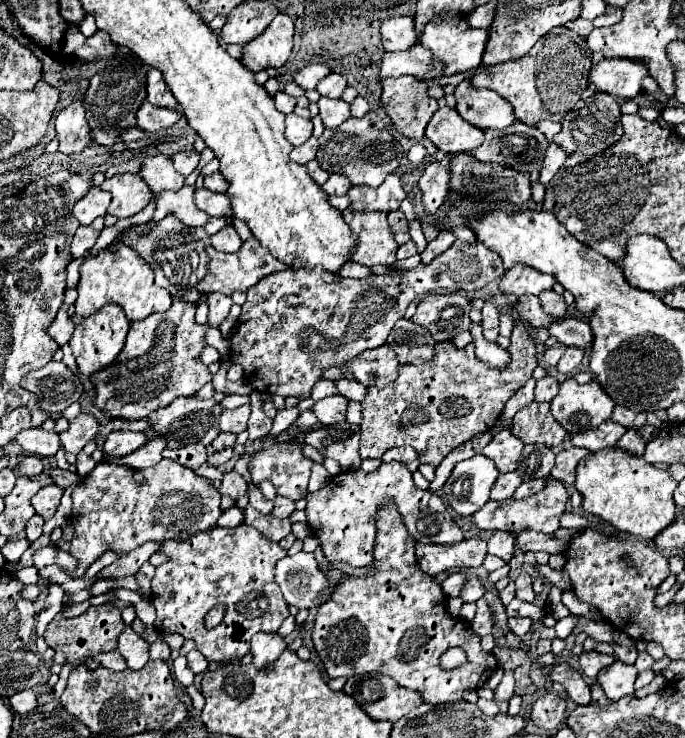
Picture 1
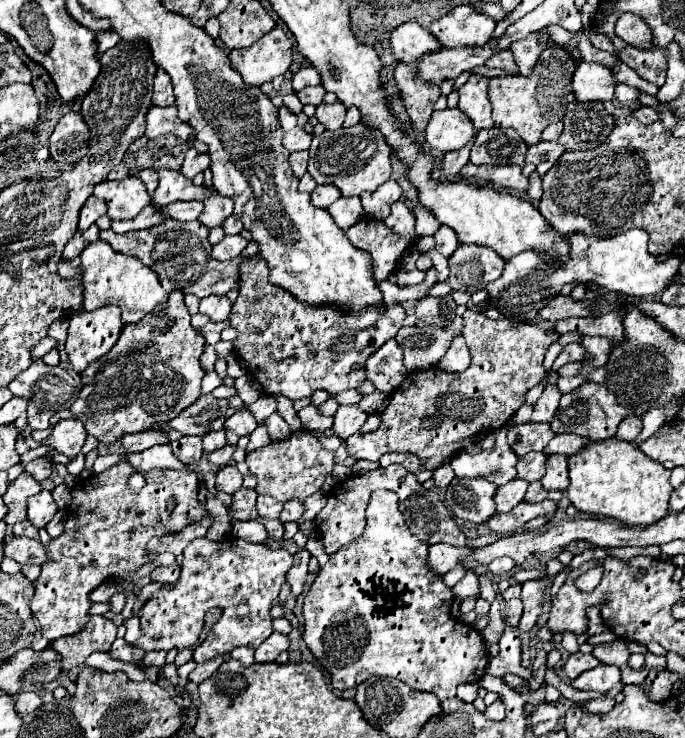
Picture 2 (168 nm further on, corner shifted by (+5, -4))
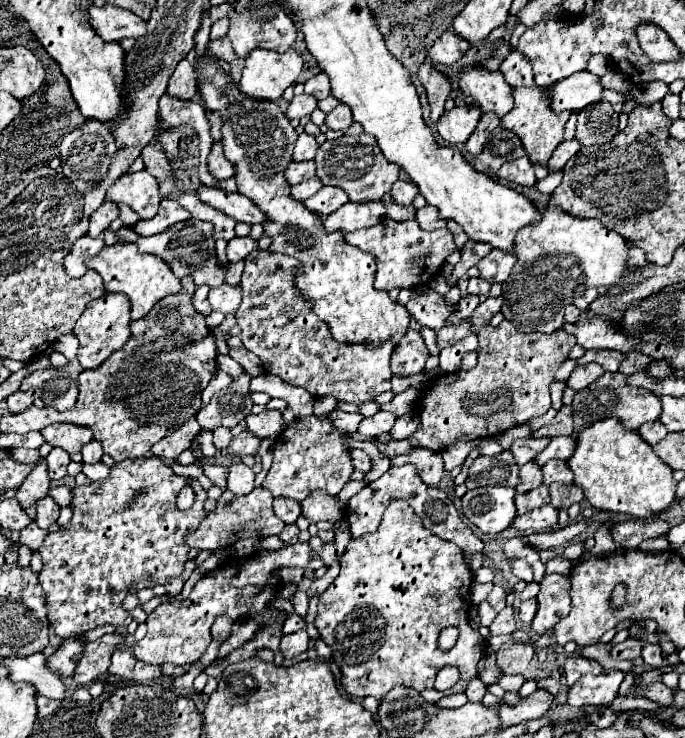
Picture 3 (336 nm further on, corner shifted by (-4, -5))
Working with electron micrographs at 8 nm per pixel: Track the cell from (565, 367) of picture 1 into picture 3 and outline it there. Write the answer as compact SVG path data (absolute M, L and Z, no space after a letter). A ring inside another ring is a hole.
M596 363L578 365L578 367L572 371L572 375L570 375L570 379L566 381L566 385L568 385L570 389L574 389L574 391L580 391L580 389L588 387L592 381L596 381L596 377L600 377L600 375L604 375L604 369L602 369L600 365L596 365Z

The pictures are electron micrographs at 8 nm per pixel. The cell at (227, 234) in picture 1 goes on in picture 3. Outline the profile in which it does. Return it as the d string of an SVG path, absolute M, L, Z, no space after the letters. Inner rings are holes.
M234 237L232 241L228 241L228 261L230 263L238 263L242 259L248 257L250 251L254 251L258 247L258 241L254 241L252 237Z

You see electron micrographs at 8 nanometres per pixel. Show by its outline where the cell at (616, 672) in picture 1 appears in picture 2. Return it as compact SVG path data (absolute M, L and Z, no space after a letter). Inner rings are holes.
M603 664L571 680L571 686L577 690L597 690L603 694L619 684L621 684L621 670L617 666L603 666Z

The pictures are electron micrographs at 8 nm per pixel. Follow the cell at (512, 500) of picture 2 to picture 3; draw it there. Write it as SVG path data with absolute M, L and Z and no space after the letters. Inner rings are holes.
M540 485L538 489L532 489L524 495L516 495L516 507L518 507L518 513L528 513L532 509L538 509L542 505L548 505L550 503L550 491L546 485Z

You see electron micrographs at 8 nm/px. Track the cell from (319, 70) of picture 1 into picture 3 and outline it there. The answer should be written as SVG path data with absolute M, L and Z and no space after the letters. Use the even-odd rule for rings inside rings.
M320 73L316 77L312 77L310 81L304 83L304 91L312 97L316 97L318 101L320 99L326 99L330 95L330 79L326 73Z

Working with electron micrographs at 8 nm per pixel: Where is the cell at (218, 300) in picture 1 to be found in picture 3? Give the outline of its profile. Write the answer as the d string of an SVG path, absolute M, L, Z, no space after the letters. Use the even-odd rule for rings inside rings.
M228 283L212 289L210 295L208 295L208 301L210 301L212 309L214 311L220 311L224 315L236 313L236 309L240 305L240 299L242 299L240 287L238 285L228 285Z

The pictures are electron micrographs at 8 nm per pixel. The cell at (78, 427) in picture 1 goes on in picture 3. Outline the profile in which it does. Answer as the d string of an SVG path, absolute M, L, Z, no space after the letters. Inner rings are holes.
M58 423L58 425L44 427L40 433L52 447L62 447L68 453L78 453L86 443L92 441L92 431L80 425Z

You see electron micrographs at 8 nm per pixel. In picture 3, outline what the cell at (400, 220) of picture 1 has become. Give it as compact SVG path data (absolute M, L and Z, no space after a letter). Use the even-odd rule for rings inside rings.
M386 193L382 199L380 199L384 205L386 205L386 215L394 221L408 221L408 219L414 219L416 215L416 209L412 205L404 207L404 205L396 205L390 197L390 193Z

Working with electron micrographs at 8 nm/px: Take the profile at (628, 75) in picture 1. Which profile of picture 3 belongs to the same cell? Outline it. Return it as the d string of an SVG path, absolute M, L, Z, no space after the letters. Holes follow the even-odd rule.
M590 71L572 73L572 77L566 77L552 87L548 87L550 95L550 109L554 113L560 111L580 111L584 109L584 103L596 103L602 99L604 87L600 85L600 79Z

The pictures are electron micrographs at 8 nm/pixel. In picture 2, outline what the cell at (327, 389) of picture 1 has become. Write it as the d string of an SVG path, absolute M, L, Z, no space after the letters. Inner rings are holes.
M347 390L347 392L331 394L331 398L335 398L339 404L357 404L361 400L361 394L355 390Z

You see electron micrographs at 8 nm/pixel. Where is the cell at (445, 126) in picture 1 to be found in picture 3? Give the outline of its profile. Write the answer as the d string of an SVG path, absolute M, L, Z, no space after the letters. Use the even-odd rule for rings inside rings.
M462 105L462 107L454 107L452 111L446 111L440 119L438 119L438 133L444 141L448 141L450 145L460 145L466 143L466 139L472 135L474 127L480 121L480 107L478 105Z

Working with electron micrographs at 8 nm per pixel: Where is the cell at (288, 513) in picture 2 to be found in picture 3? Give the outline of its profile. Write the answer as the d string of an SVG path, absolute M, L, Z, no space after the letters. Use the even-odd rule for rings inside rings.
M312 491L304 501L302 501L302 515L310 523L318 521L330 521L336 523L344 515L344 505L338 501L338 497L332 497L324 491Z

